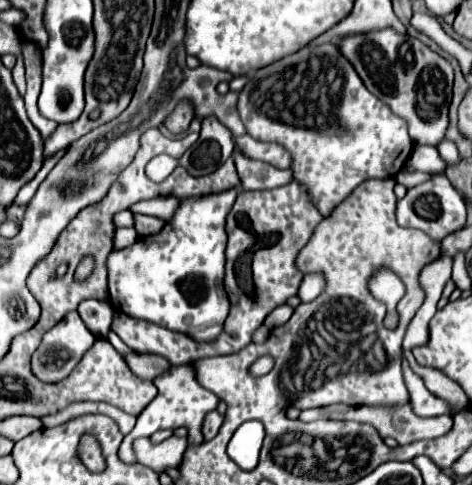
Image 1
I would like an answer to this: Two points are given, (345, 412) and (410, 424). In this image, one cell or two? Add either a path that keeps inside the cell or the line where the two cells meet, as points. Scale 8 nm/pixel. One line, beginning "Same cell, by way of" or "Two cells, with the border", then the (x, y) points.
Same cell, by way of (389, 428)

